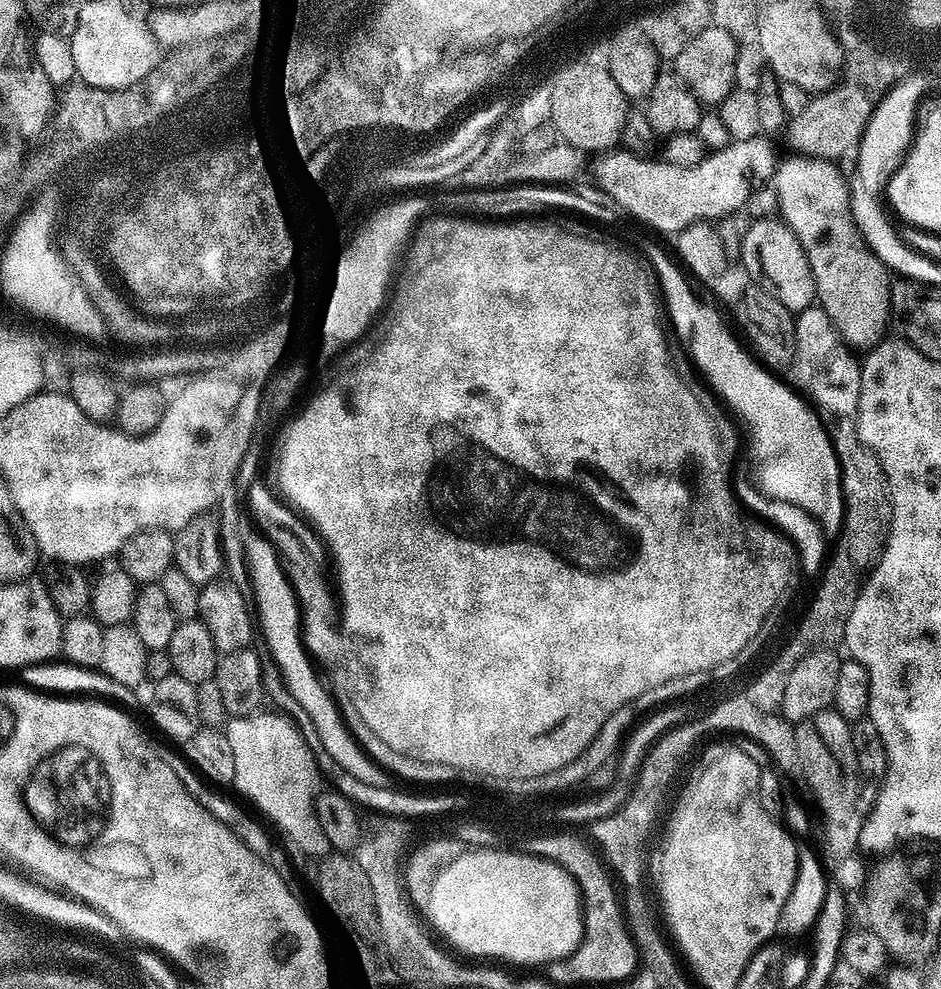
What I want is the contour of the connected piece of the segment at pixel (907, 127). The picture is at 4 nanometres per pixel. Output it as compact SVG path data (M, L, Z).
M902 81L892 86L891 90L881 97L873 107L872 116L864 128L864 136L856 147L856 183L862 186L865 194L880 200L887 189L893 173L903 164L903 159L911 147L914 138L914 116L916 117L916 105L923 92L918 81Z

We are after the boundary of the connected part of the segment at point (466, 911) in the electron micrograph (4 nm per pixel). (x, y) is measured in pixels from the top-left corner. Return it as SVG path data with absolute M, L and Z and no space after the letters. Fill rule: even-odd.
M468 850L457 855L451 864L437 873L432 893L428 896L431 927L441 932L450 943L472 956L501 956L516 964L547 966L563 960L580 947L584 940L584 910L576 879L553 860L506 850Z

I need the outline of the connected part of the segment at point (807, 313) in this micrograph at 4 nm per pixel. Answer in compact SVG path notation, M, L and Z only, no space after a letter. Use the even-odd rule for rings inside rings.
M819 306L805 308L795 317L795 321L796 349L790 369L793 380L791 383L821 413L829 412L830 415L836 416L835 418L855 417L860 397L861 361L858 359L857 353L844 343L840 332L823 308Z

